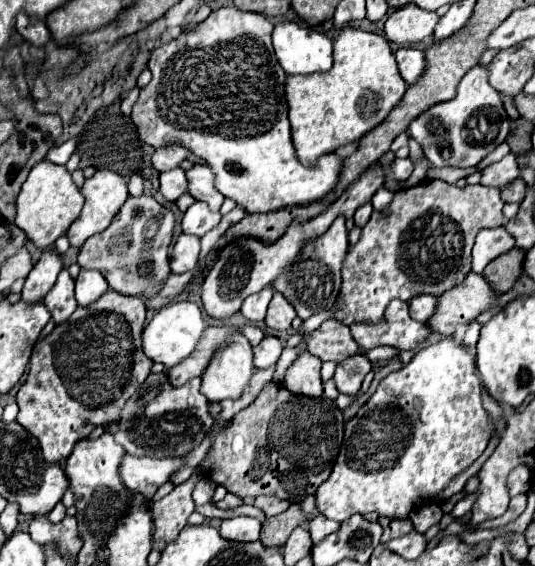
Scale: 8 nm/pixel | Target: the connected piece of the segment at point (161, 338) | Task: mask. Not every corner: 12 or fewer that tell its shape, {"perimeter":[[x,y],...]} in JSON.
{"perimeter":[[193,301],[169,303],[147,323],[143,351],[175,367],[207,323]]}

